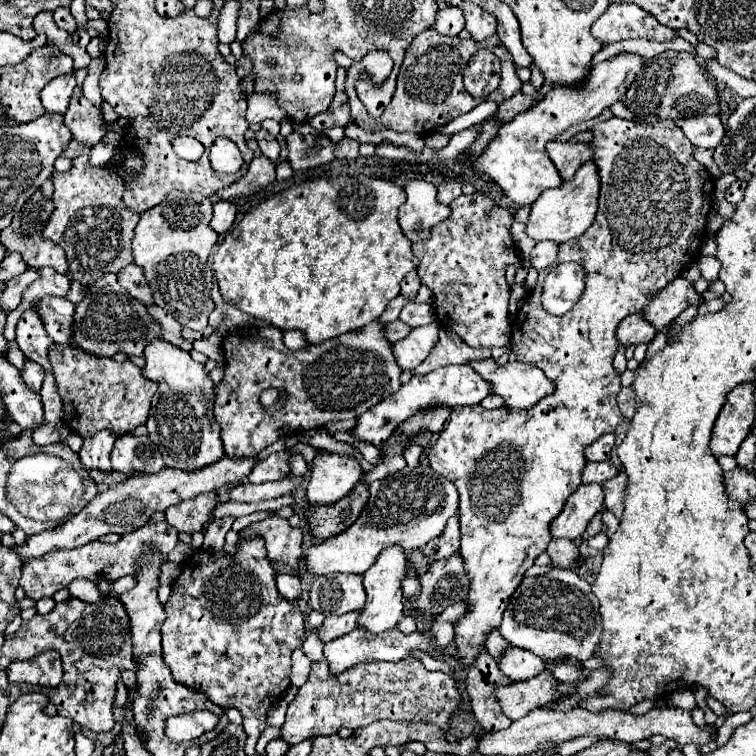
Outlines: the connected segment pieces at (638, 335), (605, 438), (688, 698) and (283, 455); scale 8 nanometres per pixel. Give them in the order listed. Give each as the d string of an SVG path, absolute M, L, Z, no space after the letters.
M640 313L628 315L626 319L620 321L618 329L616 329L616 339L618 345L630 347L630 345L638 345L638 343L650 343L656 335L654 327L648 327L648 323L644 323L644 319L640 319Z
M606 433L600 439L596 439L592 445L588 445L584 455L588 461L608 461L612 447L614 447L614 435Z
M682 688L674 691L670 695L669 702L676 707L691 711L698 706L693 696L694 694L692 690Z
M280 451L280 453L272 453L268 459L260 461L252 473L248 475L250 483L268 483L268 481L276 481L282 479L290 473L290 465L288 465L290 453L288 451Z

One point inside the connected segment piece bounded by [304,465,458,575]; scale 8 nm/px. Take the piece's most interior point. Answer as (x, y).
(410, 508)

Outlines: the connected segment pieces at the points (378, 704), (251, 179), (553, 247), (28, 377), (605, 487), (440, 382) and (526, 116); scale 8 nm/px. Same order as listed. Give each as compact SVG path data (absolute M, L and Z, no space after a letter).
M406 657L396 663L372 661L356 665L338 677L328 675L328 663L320 661L312 665L308 681L298 689L294 701L288 705L282 739L290 745L296 745L318 735L334 735L340 727L354 731L378 719L424 719L426 723L436 723L440 729L448 729L448 719L460 705L462 695L456 687L456 681L442 671L424 669L424 665L414 657Z
M258 155L252 159L252 163L248 165L246 175L232 183L230 187L222 189L218 195L214 195L216 199L240 199L240 197L250 197L254 193L260 193L266 185L270 185L276 179L276 167L272 161L264 159L264 155Z
M540 241L536 243L536 247L532 249L530 253L530 263L536 271L540 269L546 269L548 265L552 265L556 261L556 251L558 251L558 245L556 243L546 243L546 241Z
M30 359L24 361L24 369L22 369L22 379L26 381L26 385L40 393L40 387L42 387L42 381L44 381L44 371L40 371L40 365L38 363L32 363Z
M620 471L616 477L602 483L602 491L604 491L604 497L606 497L606 509L612 511L618 519L622 517L622 499L624 499L626 481L628 481L626 473Z
M446 365L428 375L412 377L408 383L400 387L400 391L396 391L396 395L390 395L388 399L384 399L384 403L372 407L372 411L360 415L356 429L352 429L352 435L360 441L368 441L378 447L380 443L384 443L384 439L388 439L388 435L392 435L396 423L406 421L420 409L438 407L438 405L446 405L446 407L478 405L490 393L492 393L492 385L486 379L482 379L470 365Z
M620 53L608 61L598 63L592 67L586 83L582 87L556 87L552 89L540 103L530 107L526 113L516 115L510 123L500 127L500 133L490 141L486 151L474 161L474 167L490 175L490 179L502 189L502 193L516 205L532 205L544 189L560 187L562 179L554 167L554 163L548 159L548 153L544 145L552 141L552 137L560 135L570 125L588 121L592 117L598 117L604 109L608 109L612 103L616 103L628 87L632 85L636 73L642 69L644 57L638 53Z

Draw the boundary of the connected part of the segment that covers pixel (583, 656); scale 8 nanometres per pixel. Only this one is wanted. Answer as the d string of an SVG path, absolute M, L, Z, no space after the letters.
M550 569L538 577L526 577L512 593L500 635L514 647L526 649L544 661L576 659L578 663L592 657L600 639L600 613L598 599L590 585L572 569Z

